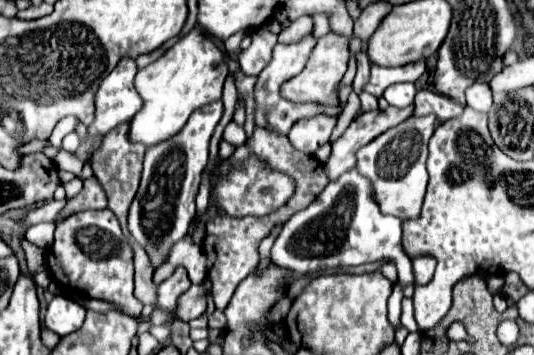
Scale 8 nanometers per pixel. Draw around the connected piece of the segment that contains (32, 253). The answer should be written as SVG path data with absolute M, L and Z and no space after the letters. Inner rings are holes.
M22 240L20 244L22 244L22 250L24 250L24 254L26 254L28 270L30 270L32 274L36 274L36 272L40 272L40 270L46 270L46 250L42 250L42 248L26 242L26 240Z

